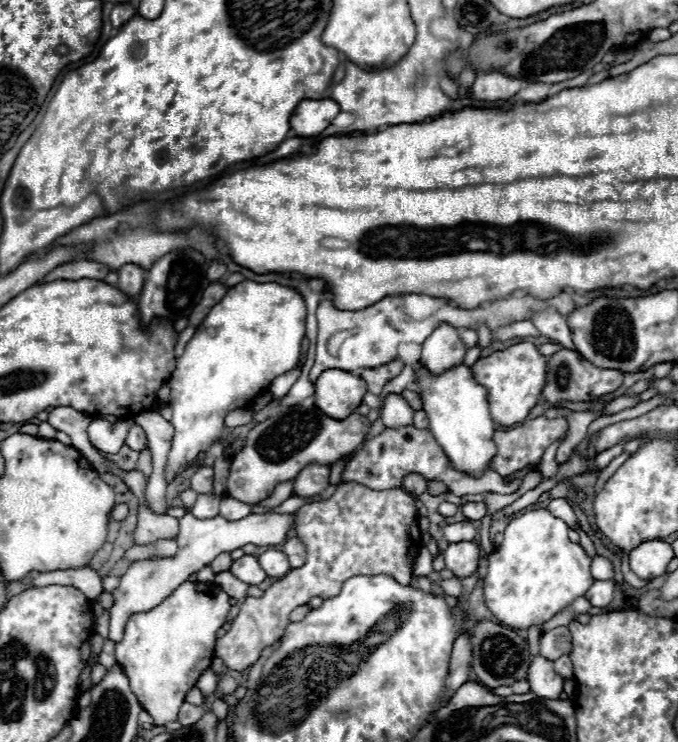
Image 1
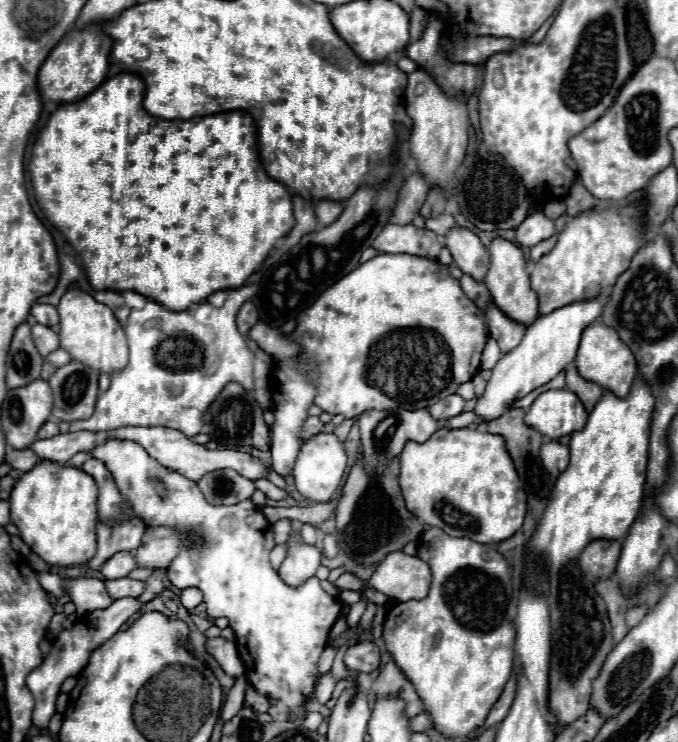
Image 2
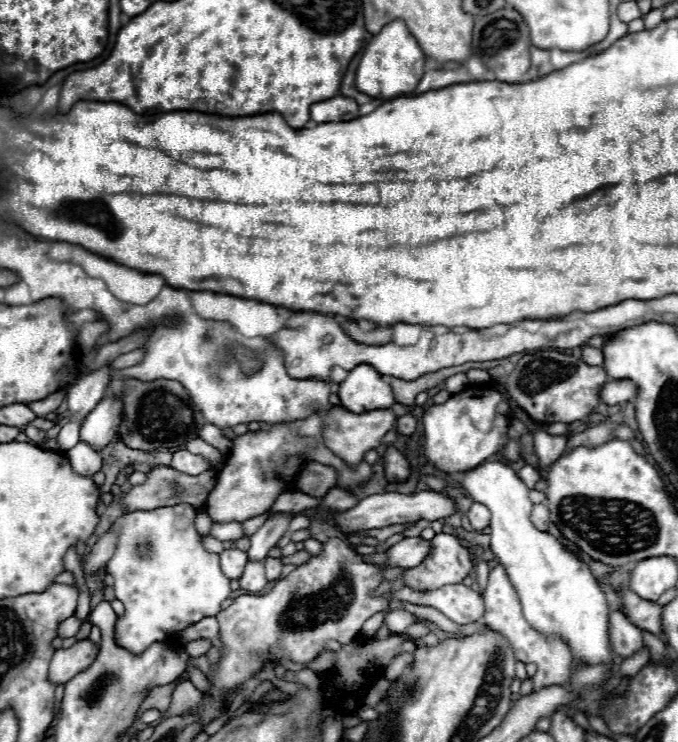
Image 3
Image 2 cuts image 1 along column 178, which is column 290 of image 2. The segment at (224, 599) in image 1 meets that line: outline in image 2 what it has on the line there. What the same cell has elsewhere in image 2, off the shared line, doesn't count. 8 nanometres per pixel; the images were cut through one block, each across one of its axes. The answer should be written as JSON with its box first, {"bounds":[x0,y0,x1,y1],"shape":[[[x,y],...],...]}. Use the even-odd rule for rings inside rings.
{"bounds":[90,440,342,722],"shape":[[[106,440],[94,446],[90,450],[90,456],[102,460],[108,466],[108,470],[114,474],[114,480],[118,482],[118,488],[122,490],[122,494],[126,494],[126,498],[130,500],[136,514],[144,520],[146,526],[176,526],[182,544],[178,556],[168,566],[170,582],[180,590],[200,588],[204,594],[208,616],[230,620],[230,628],[236,632],[236,648],[240,652],[240,658],[244,660],[248,682],[268,700],[274,700],[274,704],[268,710],[274,722],[286,722],[288,712],[304,704],[314,690],[316,666],[322,650],[326,648],[330,628],[334,626],[342,610],[342,602],[328,596],[320,588],[320,580],[316,578],[310,578],[296,588],[280,580],[278,572],[270,566],[268,558],[270,550],[274,548],[272,526],[264,520],[260,508],[256,508],[252,502],[238,502],[238,506],[208,504],[202,498],[202,492],[198,490],[196,482],[184,478],[174,470],[160,466],[154,458],[148,456],[148,452],[140,444],[132,440]],[[152,478],[160,478],[166,484],[168,488],[166,498],[160,498],[156,494]]]}

